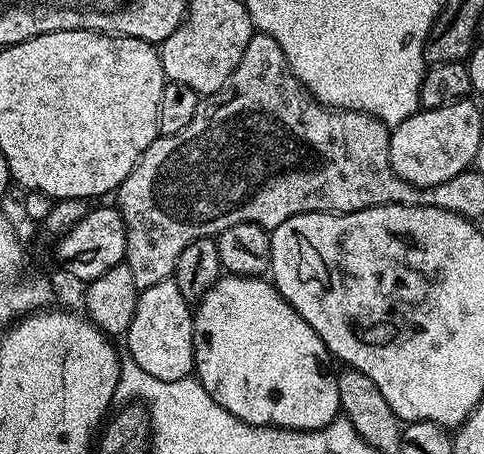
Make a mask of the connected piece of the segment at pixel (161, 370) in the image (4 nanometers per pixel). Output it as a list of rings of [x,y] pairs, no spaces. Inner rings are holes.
[[[170,278],[155,282],[155,286],[140,289],[135,318],[123,337],[127,355],[151,378],[160,380],[183,380],[193,372],[193,313],[190,301],[179,294],[177,281]]]

